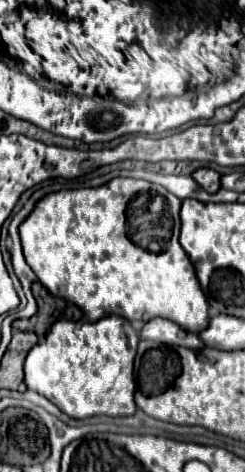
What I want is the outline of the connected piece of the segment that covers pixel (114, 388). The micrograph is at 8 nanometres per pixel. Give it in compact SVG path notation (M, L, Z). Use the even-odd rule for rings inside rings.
M105 316L97 322L57 320L45 338L29 350L25 384L77 420L99 414L131 416L135 412L133 360L137 342L137 332L121 316Z

